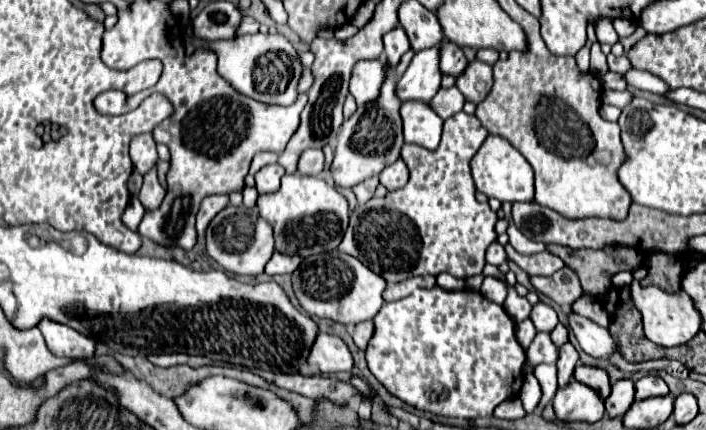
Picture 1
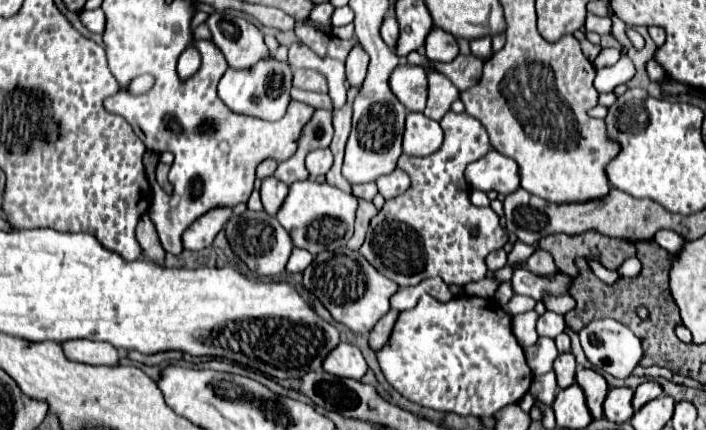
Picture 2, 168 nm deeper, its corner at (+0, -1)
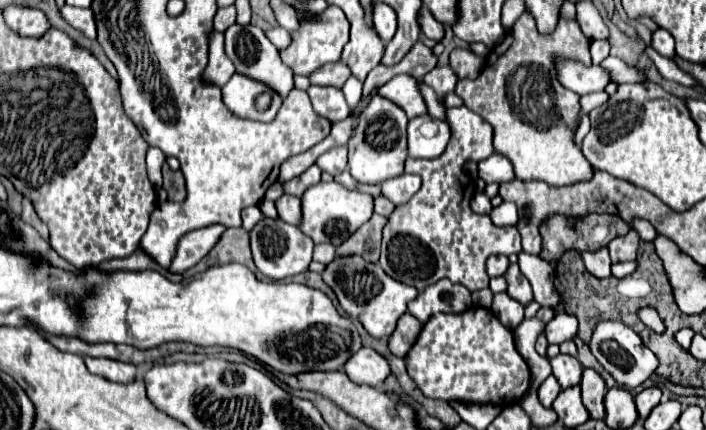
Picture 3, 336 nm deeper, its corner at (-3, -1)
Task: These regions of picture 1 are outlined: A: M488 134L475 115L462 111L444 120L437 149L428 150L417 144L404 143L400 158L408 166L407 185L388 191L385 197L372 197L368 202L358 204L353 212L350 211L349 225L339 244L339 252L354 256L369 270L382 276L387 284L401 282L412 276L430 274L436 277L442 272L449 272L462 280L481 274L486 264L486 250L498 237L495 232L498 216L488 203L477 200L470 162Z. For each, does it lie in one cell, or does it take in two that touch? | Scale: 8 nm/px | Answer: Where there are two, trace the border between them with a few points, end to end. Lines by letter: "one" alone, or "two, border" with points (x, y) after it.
A: one

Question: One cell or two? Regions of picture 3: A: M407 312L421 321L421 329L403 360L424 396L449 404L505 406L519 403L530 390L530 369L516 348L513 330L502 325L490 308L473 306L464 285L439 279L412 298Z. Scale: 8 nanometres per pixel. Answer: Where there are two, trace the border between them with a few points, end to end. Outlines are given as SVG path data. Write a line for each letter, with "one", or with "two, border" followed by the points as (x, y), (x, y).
A: two, border (472, 306), (470, 305), (459, 312), (435, 312), (421, 324)

